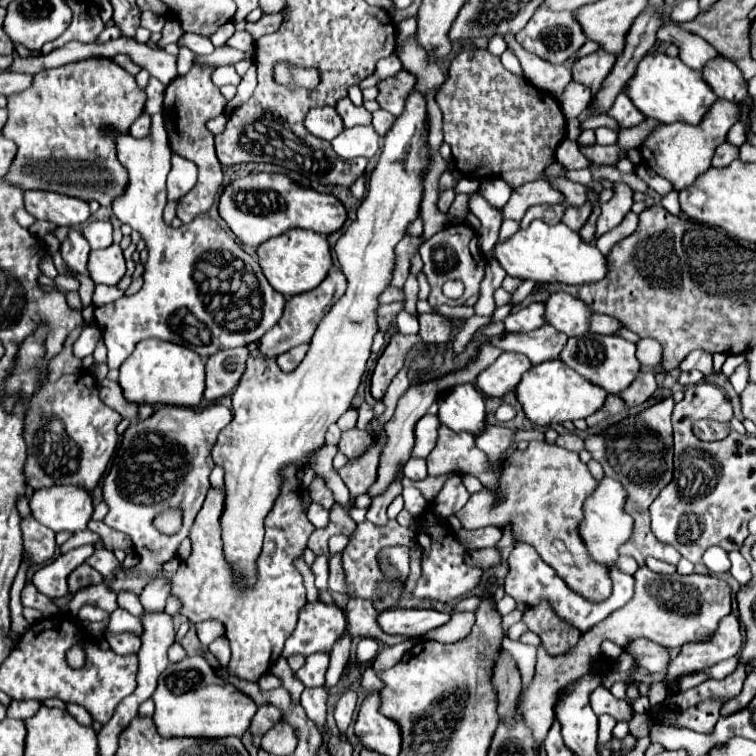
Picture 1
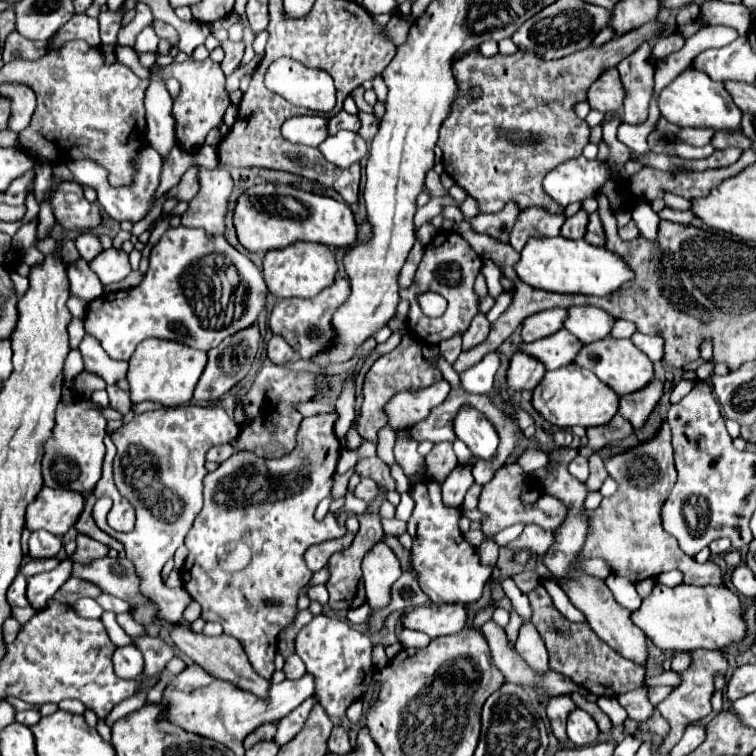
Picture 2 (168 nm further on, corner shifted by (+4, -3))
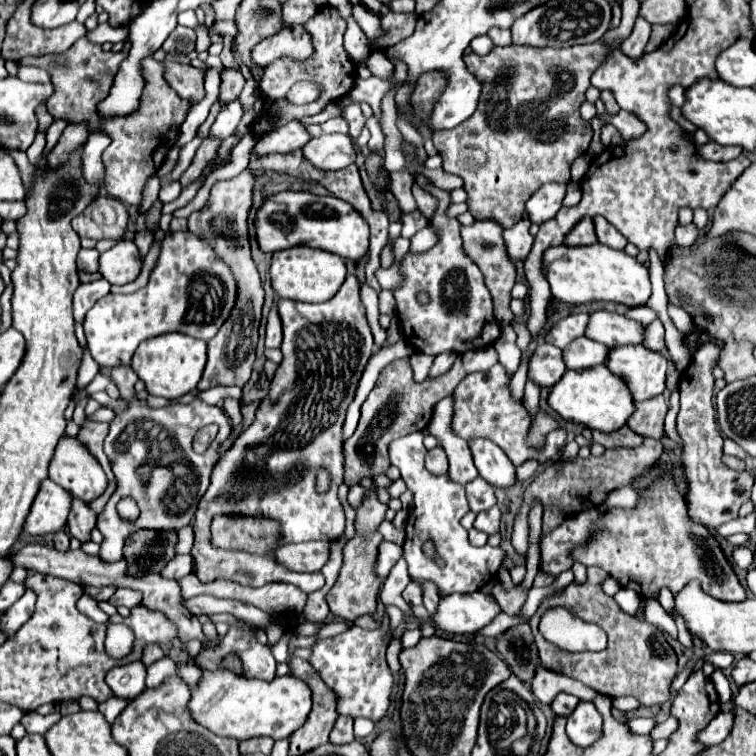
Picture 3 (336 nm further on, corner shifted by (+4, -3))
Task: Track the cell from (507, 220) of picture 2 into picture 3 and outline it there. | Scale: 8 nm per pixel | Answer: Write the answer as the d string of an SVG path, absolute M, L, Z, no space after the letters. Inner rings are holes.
M490 218L476 220L470 226L462 226L464 248L466 248L468 256L480 266L482 274L486 276L486 286L488 286L488 290L492 294L492 300L494 300L494 316L498 318L500 326L504 328L504 326L510 326L510 322L514 320L514 314L512 314L508 304L510 304L510 290L512 290L514 278L516 278L516 268L508 258L502 232L504 232L504 226L498 226L498 222L494 222Z

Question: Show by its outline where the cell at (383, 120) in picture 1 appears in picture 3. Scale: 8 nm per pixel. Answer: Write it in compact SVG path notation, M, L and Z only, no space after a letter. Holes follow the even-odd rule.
M350 104L346 110L344 110L344 118L348 120L348 124L350 124L350 138L358 138L360 136L360 132L362 132L362 128L364 128L364 124L366 124L366 118L364 118L364 114L362 114L362 110L360 110L360 104Z

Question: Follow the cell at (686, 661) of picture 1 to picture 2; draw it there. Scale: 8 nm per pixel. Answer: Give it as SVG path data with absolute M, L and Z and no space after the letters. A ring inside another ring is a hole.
M692 652L692 658L694 658L692 666L682 672L682 684L666 700L662 700L658 704L658 710L670 724L670 734L666 736L670 742L678 742L688 724L698 722L712 712L710 698L714 694L714 674L716 672L726 674L726 670L728 670L728 664L726 664L726 658L722 656L722 652Z

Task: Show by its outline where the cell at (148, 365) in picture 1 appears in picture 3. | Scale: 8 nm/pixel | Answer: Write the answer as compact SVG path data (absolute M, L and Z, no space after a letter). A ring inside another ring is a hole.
M178 332L162 334L152 340L142 342L132 358L132 370L144 382L146 392L150 396L162 396L168 400L180 398L192 390L196 390L204 364L206 364L206 342L190 338L186 334L178 334Z

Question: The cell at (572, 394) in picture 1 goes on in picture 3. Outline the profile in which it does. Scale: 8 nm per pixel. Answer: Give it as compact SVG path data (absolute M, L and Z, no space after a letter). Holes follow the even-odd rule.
M594 366L590 370L566 370L560 382L550 388L548 404L564 420L600 432L614 432L622 428L634 412L634 400L628 386L618 376L610 374L606 366Z

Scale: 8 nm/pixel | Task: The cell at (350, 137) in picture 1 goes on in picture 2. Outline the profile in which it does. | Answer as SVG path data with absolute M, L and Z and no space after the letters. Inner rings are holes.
M342 130L334 136L328 136L318 146L318 150L322 152L322 156L328 162L332 162L340 168L348 168L350 164L360 162L362 158L368 156L368 144L360 138L360 134L348 132L348 130Z

